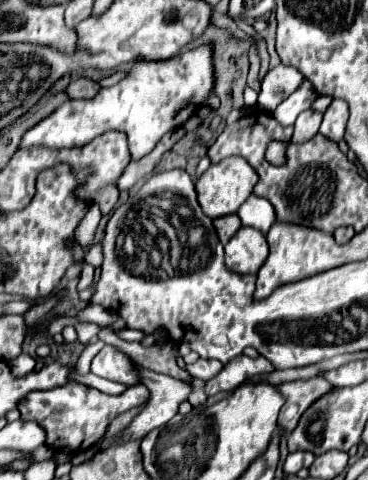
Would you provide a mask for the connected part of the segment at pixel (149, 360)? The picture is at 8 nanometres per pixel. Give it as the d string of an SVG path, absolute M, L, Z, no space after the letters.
M101 328L99 334L97 334L105 344L113 346L115 350L127 354L133 362L137 362L139 366L143 368L151 368L159 374L167 374L167 376L173 376L177 380L185 380L185 378L191 378L189 372L181 370L175 362L175 358L171 356L173 352L173 344L167 342L165 346L151 346L151 348L145 348L141 346L139 342L125 342L121 338L117 338L113 334L113 328Z

